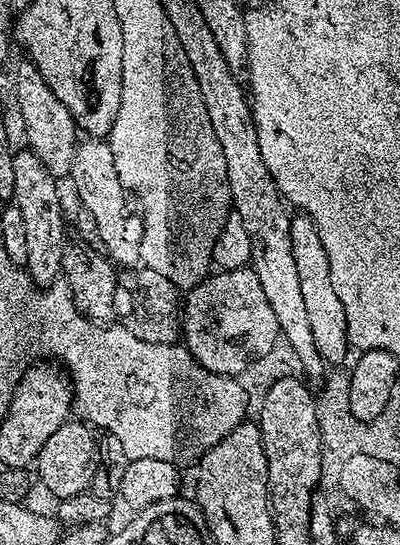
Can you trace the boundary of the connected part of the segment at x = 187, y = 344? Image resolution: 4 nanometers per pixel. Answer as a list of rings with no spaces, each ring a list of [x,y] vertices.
[[[252,266],[218,270],[213,274],[184,292],[179,307],[179,331],[185,350],[203,369],[216,375],[237,377],[249,368],[250,363],[265,357],[277,339],[279,343],[275,313]]]

